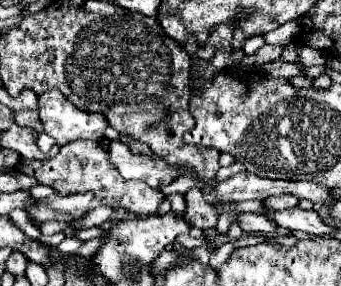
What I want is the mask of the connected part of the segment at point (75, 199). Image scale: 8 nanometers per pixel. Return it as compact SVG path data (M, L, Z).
M77 193L77 195L51 195L51 197L45 197L41 199L41 203L37 203L37 207L29 207L27 215L29 219L37 221L37 223L43 223L43 221L73 221L73 219L79 219L85 215L87 207L89 207L89 201L91 201L91 195L89 193Z

